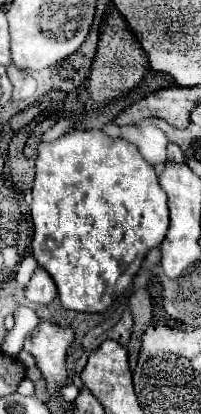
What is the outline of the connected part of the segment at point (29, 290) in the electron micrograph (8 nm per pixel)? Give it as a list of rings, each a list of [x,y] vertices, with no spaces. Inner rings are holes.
[[[35,269],[31,281],[25,285],[25,297],[37,305],[49,305],[57,297],[57,287],[45,269]]]

